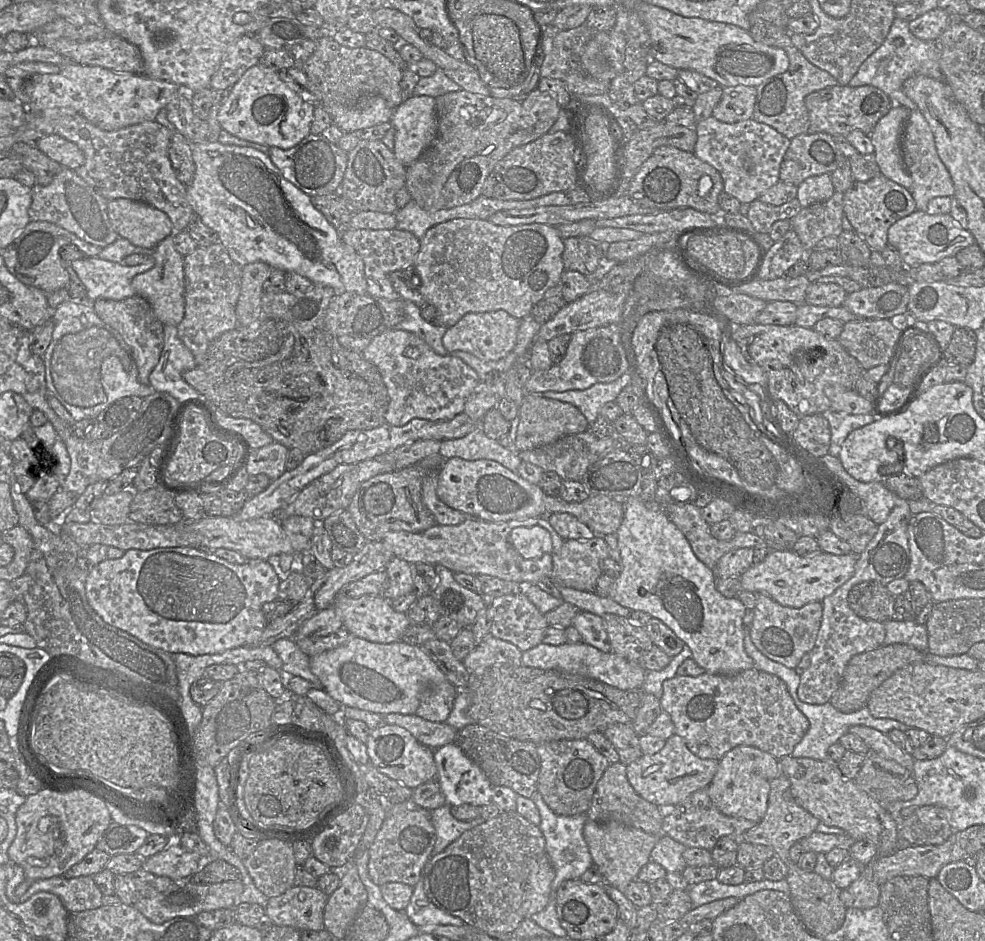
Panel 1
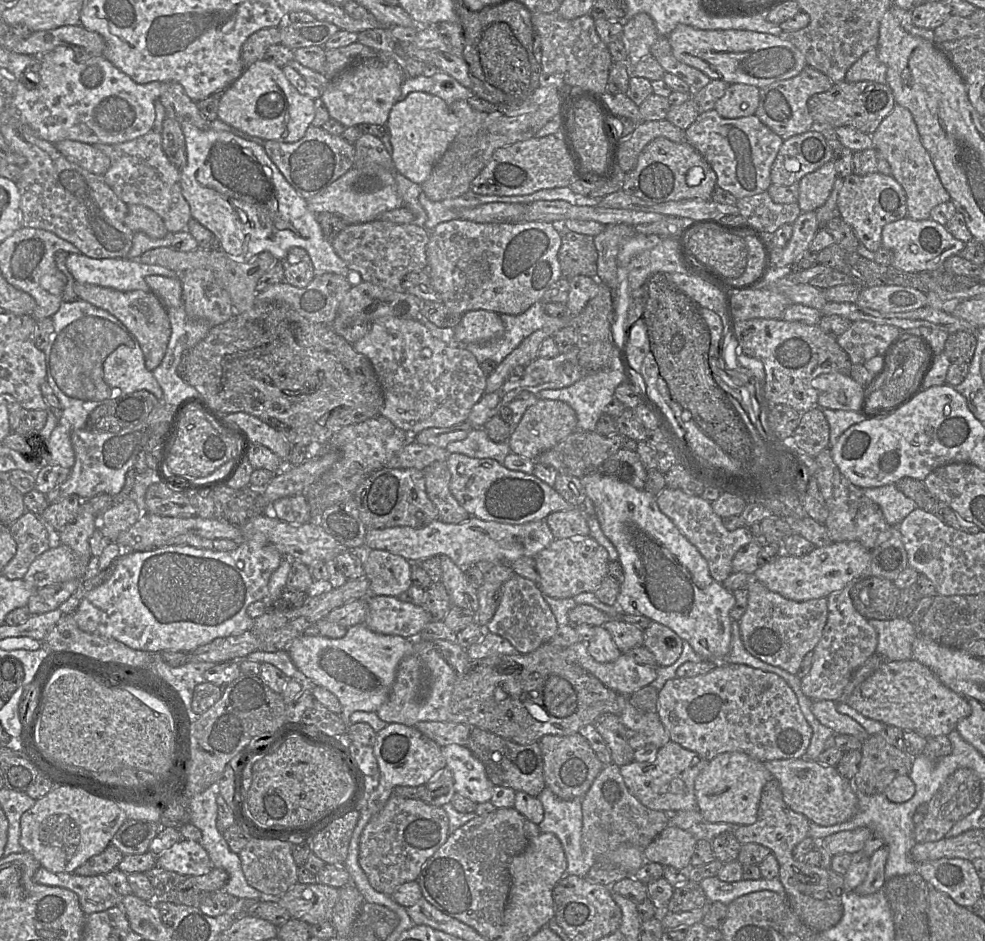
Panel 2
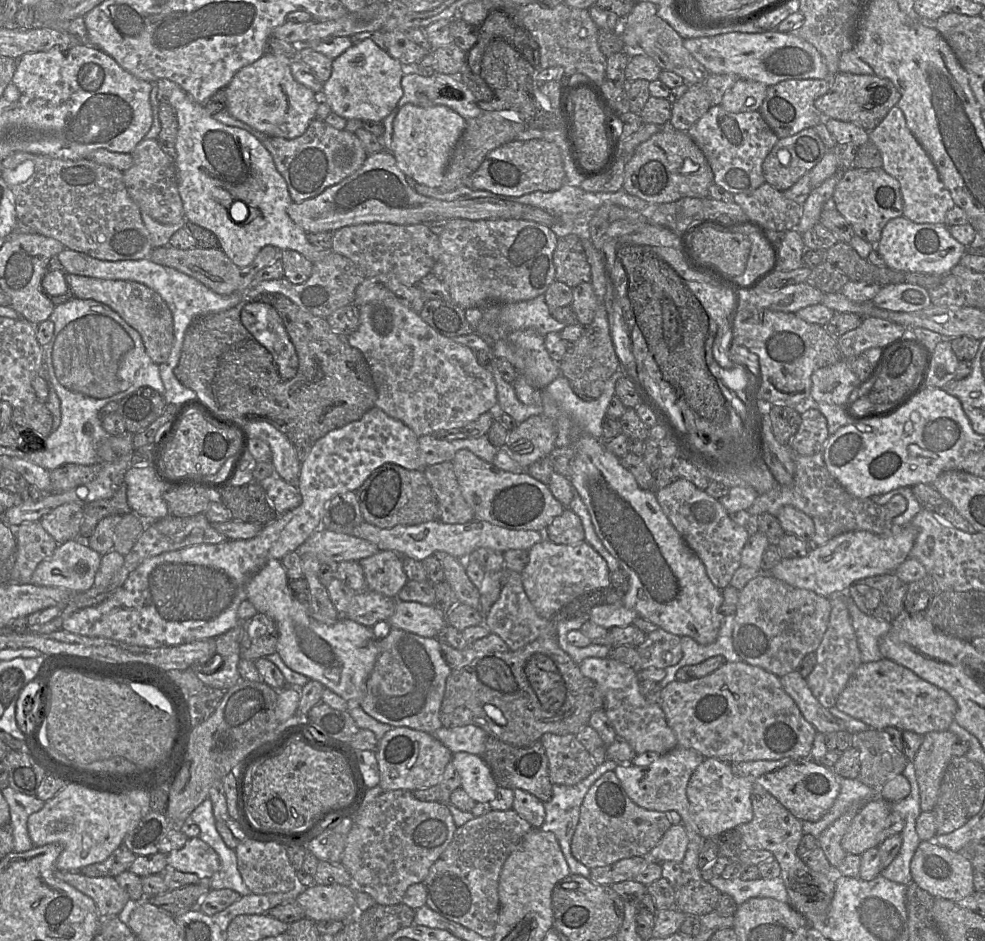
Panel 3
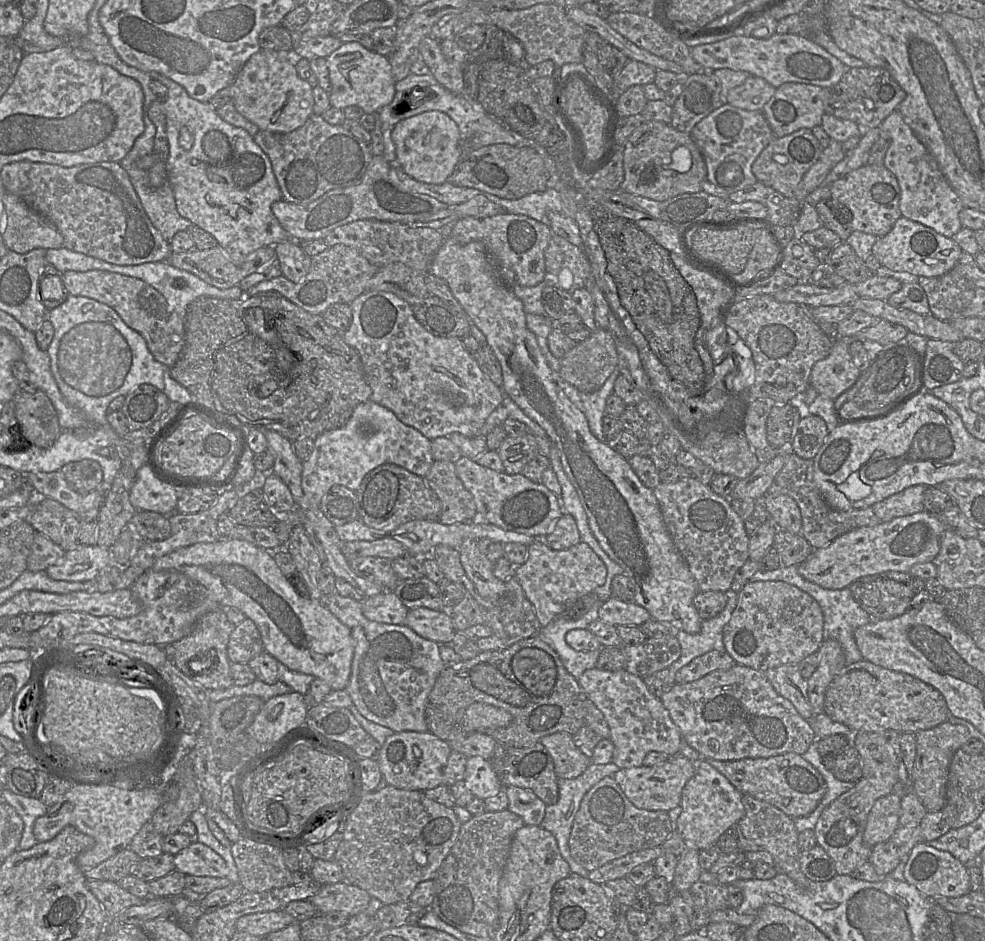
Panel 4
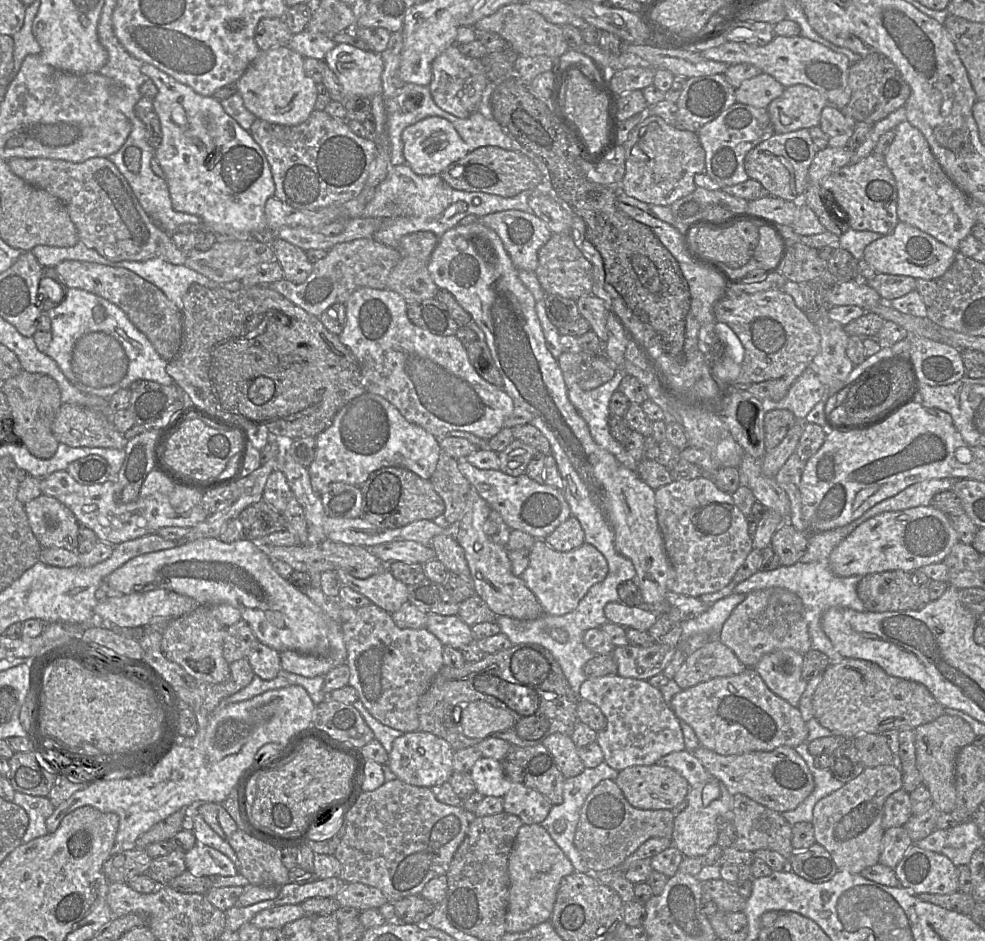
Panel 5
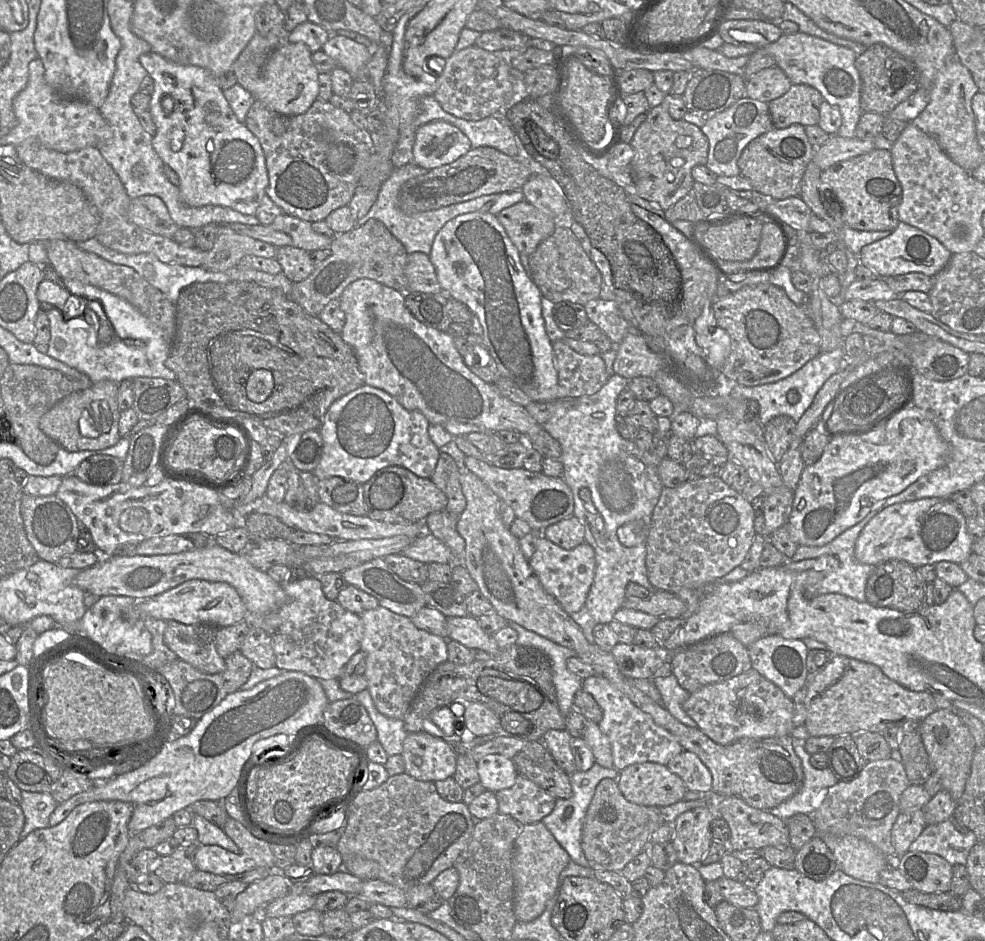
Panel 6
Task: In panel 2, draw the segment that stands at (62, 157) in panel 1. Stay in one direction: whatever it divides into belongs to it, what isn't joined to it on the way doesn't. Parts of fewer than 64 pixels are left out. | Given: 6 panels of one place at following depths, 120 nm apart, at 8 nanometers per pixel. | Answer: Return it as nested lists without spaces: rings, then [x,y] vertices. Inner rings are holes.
[[[61,140],[54,145],[70,162],[93,174],[104,175],[111,166],[110,158],[92,144],[74,140]]]

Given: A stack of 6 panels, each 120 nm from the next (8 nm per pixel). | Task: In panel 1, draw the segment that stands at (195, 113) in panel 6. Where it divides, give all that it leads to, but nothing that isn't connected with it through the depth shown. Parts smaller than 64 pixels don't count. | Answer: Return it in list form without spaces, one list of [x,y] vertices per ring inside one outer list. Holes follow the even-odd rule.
[[[208,141],[191,145],[192,159],[195,165],[195,172],[192,182],[186,187],[187,200],[201,222],[212,229],[218,237],[218,242],[223,245],[230,258],[239,266],[245,266],[252,262],[263,262],[271,268],[277,268],[284,272],[298,273],[308,278],[312,284],[325,285],[333,288],[336,294],[343,292],[355,292],[358,294],[367,293],[367,282],[364,275],[364,263],[359,254],[341,239],[341,231],[333,227],[311,203],[311,197],[287,181],[278,168],[270,160],[269,156],[261,151],[237,145],[222,144],[219,141]]]

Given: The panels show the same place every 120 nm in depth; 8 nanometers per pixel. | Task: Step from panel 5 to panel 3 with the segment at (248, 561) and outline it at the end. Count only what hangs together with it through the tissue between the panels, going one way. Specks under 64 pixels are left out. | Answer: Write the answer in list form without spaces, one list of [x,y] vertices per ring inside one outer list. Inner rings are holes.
[[[272,559],[254,574],[246,583],[246,600],[250,601],[258,613],[272,618],[278,630],[276,653],[293,671],[311,680],[317,680],[326,688],[351,704],[359,704],[365,694],[365,684],[372,672],[379,654],[379,640],[372,627],[367,627],[346,617],[340,617],[334,624],[325,624],[310,616],[307,604],[295,599],[289,589],[289,578],[281,560]]]

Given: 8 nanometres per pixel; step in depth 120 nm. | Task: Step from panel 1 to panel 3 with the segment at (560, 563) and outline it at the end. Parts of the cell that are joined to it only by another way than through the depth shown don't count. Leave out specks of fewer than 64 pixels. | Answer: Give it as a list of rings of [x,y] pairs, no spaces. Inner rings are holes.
[[[544,536],[528,553],[529,562],[520,573],[523,588],[537,613],[545,619],[553,619],[562,606],[584,593],[610,587],[610,571],[606,561],[586,541],[562,545]]]

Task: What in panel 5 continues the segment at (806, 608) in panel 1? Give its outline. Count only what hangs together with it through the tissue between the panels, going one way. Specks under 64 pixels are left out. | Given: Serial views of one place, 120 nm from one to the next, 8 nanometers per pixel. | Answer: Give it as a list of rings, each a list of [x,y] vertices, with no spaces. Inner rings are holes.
[[[767,588],[746,594],[724,622],[718,639],[730,648],[747,668],[754,668],[764,655],[778,650],[792,649],[800,654],[806,654],[811,649],[802,601],[799,596],[783,588]]]

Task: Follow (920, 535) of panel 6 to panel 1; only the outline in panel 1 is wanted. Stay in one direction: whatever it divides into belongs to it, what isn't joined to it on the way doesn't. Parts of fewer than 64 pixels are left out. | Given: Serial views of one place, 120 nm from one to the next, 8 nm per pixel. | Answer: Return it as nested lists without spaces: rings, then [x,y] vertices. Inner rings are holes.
[[[771,550],[766,558],[753,564],[741,576],[742,590],[765,593],[782,606],[800,608],[811,602],[822,602],[854,574],[854,553],[834,555],[824,551],[800,556],[793,550]]]

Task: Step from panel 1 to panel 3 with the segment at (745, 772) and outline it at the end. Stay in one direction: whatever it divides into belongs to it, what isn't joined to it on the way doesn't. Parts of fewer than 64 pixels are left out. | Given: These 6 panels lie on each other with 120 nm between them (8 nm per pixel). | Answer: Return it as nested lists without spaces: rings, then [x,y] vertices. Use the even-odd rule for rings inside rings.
[[[705,758],[692,773],[687,785],[687,798],[694,822],[704,839],[750,822],[753,818],[751,791],[753,784],[732,772],[731,764],[717,758]]]

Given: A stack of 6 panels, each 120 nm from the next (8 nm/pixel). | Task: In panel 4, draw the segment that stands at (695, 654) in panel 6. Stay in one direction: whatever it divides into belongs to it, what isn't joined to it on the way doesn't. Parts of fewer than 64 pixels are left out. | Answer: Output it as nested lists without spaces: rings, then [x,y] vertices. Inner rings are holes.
[[[709,651],[694,658],[683,666],[675,677],[676,683],[687,683],[698,680],[716,670],[727,670],[735,665],[734,659],[726,651]]]

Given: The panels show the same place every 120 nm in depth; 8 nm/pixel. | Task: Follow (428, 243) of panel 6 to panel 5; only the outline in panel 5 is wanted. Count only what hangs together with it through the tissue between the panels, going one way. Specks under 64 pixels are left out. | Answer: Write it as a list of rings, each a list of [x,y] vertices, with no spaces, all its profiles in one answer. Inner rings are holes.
[[[404,163],[389,167],[385,179],[376,188],[373,198],[366,204],[361,217],[389,219],[390,221],[371,238],[397,248],[402,237],[414,232],[429,231],[439,239],[468,215],[482,217],[506,210],[532,212],[529,199],[536,191],[536,189],[527,189],[514,197],[501,197],[483,192],[454,190],[442,180],[440,175],[418,175]],[[473,198],[479,198],[480,204],[474,205]]]

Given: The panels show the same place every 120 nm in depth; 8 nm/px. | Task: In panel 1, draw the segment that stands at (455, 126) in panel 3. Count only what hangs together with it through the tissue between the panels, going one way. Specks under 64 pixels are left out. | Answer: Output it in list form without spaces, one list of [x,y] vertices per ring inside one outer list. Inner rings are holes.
[[[427,95],[406,98],[394,109],[390,124],[395,130],[393,153],[407,167],[436,137],[435,98]]]

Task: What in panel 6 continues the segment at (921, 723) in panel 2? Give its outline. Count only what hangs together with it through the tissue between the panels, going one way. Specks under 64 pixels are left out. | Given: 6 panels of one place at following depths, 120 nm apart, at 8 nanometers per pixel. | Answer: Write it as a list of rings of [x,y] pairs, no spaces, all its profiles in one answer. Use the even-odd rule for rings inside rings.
[[[832,655],[819,672],[811,675],[808,673],[806,689],[804,705],[807,715],[804,726],[810,737],[837,737],[861,732],[881,733],[887,728],[901,727],[908,720],[922,721],[938,709],[932,693],[909,690],[888,678],[876,665],[846,656]]]

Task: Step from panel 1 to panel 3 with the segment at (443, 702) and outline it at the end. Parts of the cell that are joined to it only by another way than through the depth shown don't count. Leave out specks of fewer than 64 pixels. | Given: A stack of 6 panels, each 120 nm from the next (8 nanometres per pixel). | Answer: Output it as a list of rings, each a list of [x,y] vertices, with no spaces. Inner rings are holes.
[[[378,622],[372,627],[379,640],[379,654],[366,684],[361,708],[379,722],[433,733],[440,727],[440,707],[446,679],[452,669],[444,659],[437,638],[427,638]]]

